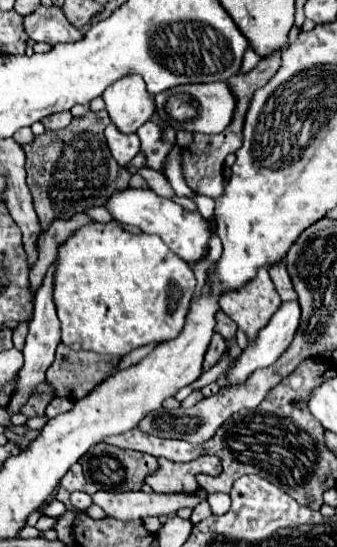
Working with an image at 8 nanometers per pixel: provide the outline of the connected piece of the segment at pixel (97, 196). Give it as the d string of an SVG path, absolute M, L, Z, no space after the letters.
M89 111L87 115L73 119L69 127L45 131L31 143L21 145L27 153L27 187L33 195L43 231L47 231L57 219L71 219L89 207L103 207L105 199L109 199L113 191L121 191L129 185L129 171L125 167L117 167L103 137L107 125L107 111Z

